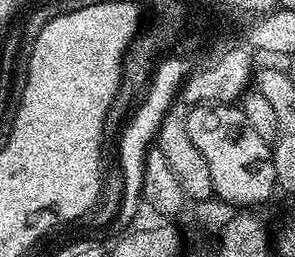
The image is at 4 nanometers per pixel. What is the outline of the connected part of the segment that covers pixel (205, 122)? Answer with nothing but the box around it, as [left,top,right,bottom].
[184,103,277,209]

